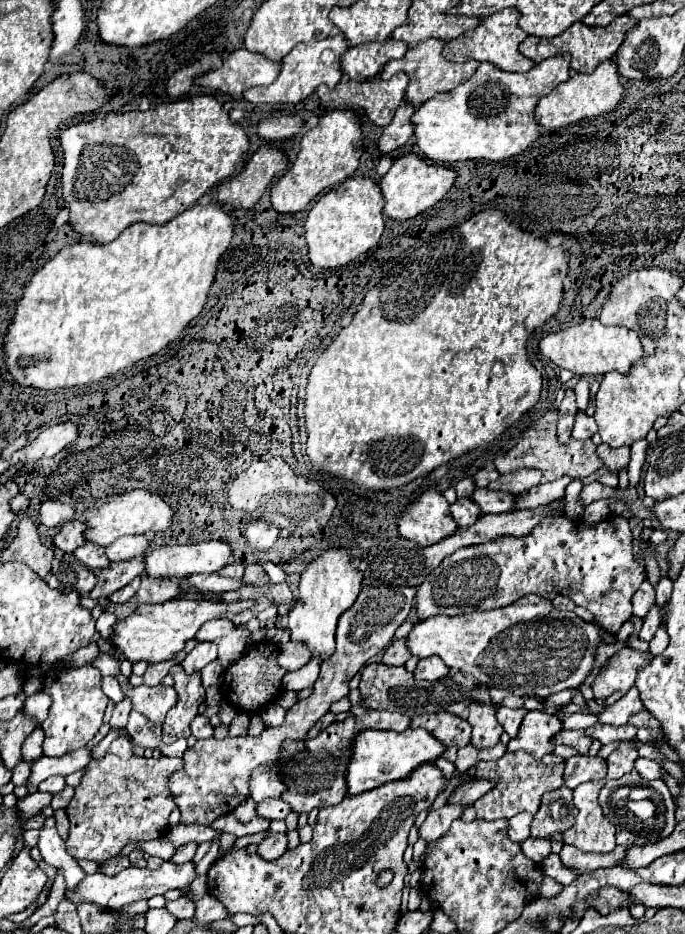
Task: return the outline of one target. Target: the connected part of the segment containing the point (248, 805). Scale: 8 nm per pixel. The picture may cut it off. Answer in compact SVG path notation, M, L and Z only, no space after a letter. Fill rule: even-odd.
M248 798L245 802L235 808L235 810L233 810L233 814L242 823L250 822L257 816L257 813L255 812L255 802L251 798Z

